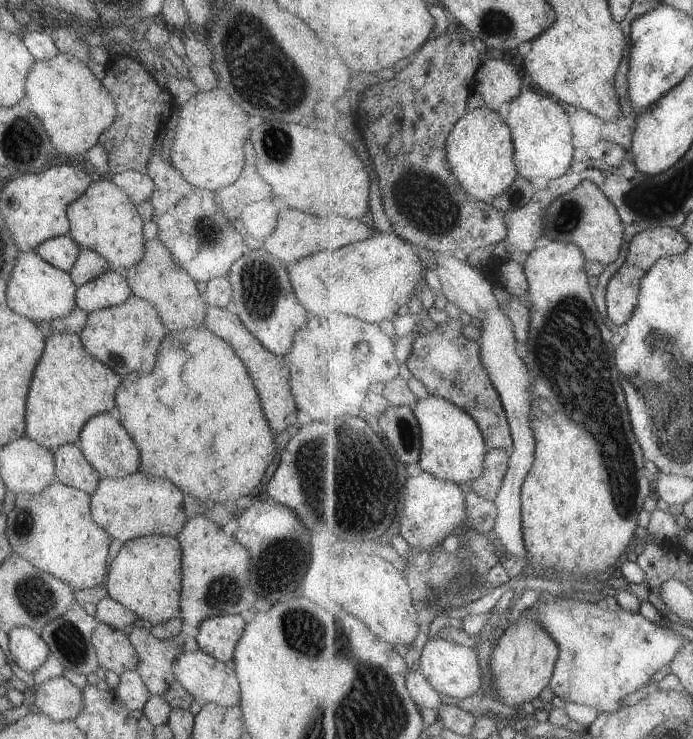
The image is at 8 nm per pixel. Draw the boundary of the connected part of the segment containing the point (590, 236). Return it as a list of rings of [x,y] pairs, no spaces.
[[[584,179],[573,191],[553,200],[541,218],[545,238],[577,244],[583,250],[585,260],[606,266],[619,258],[621,246],[625,242],[625,226],[613,202],[595,182]]]

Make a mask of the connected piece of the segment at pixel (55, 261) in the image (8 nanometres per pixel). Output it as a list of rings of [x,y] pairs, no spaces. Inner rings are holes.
[[[67,235],[44,240],[35,248],[35,252],[51,266],[68,273],[77,258],[80,246]]]

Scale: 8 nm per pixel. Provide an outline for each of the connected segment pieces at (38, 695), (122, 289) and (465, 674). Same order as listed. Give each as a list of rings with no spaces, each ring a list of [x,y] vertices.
[[[63,676],[43,681],[34,688],[35,706],[52,721],[73,721],[81,710],[81,689]]]
[[[107,269],[98,277],[78,286],[74,299],[77,307],[90,313],[121,304],[131,294],[124,274],[119,270]]]
[[[437,637],[427,641],[420,656],[419,670],[425,678],[441,694],[452,696],[453,698],[469,698],[473,694],[478,694],[479,689],[484,689],[483,676],[481,676],[481,666],[479,666],[480,655],[483,651],[461,646],[451,640],[442,640]]]

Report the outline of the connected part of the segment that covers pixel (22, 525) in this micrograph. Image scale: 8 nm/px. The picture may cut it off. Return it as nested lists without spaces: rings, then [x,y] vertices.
[[[52,482],[37,494],[16,494],[13,509],[6,515],[6,537],[12,552],[30,562],[33,567],[65,581],[74,591],[101,584],[107,569],[110,536],[92,519],[90,496],[82,490]]]

